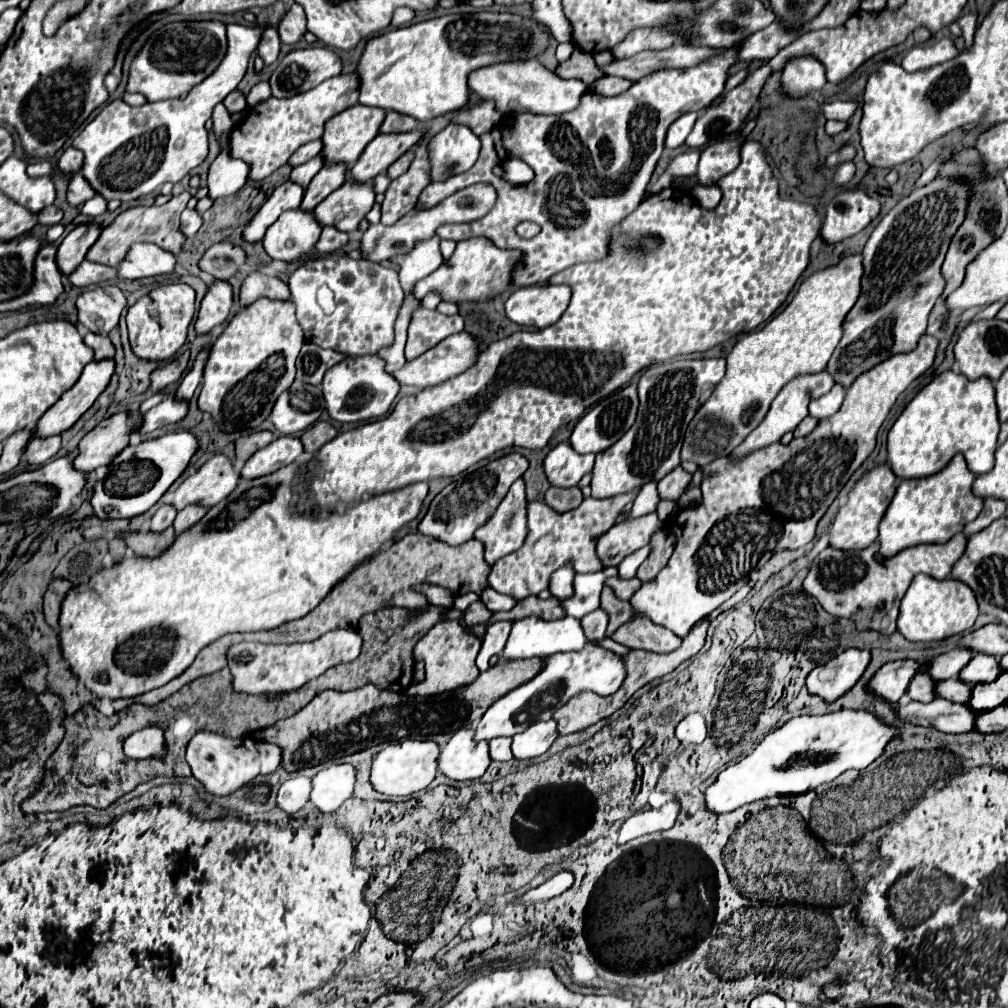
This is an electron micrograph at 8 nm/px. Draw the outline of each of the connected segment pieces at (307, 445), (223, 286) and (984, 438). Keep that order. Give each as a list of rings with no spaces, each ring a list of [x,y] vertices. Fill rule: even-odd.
[[[316,422],[312,428],[308,428],[302,436],[300,442],[304,444],[304,452],[306,454],[314,454],[316,450],[320,450],[326,442],[336,438],[336,428],[332,428],[328,422]]]
[[[214,280],[208,286],[206,296],[202,298],[198,320],[196,320],[196,332],[206,334],[212,328],[226,322],[232,308],[232,286],[224,280]]]
[[[946,370],[914,396],[890,428],[888,466],[902,480],[926,478],[940,472],[956,454],[962,454],[968,470],[980,476],[994,468],[998,430],[994,384],[990,380],[966,380],[966,376]]]

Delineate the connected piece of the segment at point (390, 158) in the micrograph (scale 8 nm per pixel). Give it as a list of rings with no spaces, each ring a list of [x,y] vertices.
[[[426,128],[422,130],[410,130],[410,132],[398,132],[398,134],[378,134],[362,152],[360,160],[352,166],[350,176],[358,182],[374,180],[378,174],[386,172],[390,164],[394,164],[404,152],[408,152],[418,140],[426,134]]]

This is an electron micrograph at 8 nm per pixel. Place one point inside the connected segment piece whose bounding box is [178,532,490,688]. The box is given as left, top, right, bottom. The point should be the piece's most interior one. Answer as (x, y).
(382, 582)

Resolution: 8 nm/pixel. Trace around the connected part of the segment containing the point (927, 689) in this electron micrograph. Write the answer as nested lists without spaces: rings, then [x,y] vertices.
[[[928,674],[914,676],[908,688],[908,696],[918,702],[932,702],[936,698],[936,680]]]

